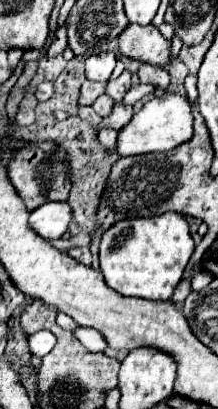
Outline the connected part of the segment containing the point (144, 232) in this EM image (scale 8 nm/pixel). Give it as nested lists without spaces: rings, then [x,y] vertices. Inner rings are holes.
[[[163,213],[155,217],[133,217],[115,223],[103,233],[99,247],[99,269],[105,283],[121,295],[167,301],[181,281],[193,249],[195,241],[183,215]]]

